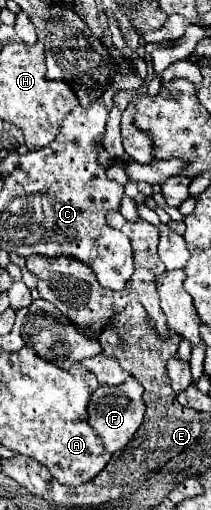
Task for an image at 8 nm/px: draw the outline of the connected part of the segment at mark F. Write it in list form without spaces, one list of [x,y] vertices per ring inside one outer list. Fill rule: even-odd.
[[[133,376],[121,386],[105,386],[105,384],[101,384],[91,394],[89,406],[87,406],[89,424],[101,436],[105,450],[117,452],[117,450],[125,448],[125,444],[133,438],[133,434],[141,426],[143,414],[145,414],[145,402],[143,402],[141,396],[143,396],[143,388]]]

